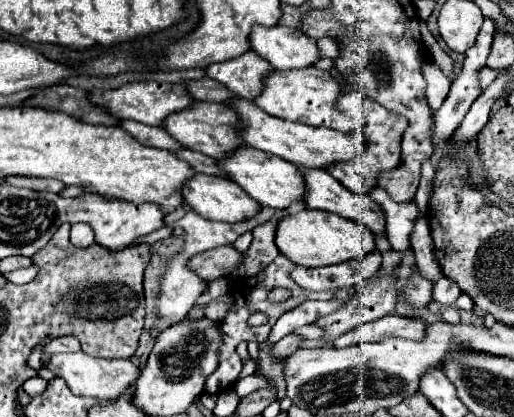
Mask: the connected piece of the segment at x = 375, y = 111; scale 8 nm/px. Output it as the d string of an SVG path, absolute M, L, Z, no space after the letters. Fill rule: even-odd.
M363 101L363 115L367 119L367 125L361 129L361 135L365 137L365 151L361 155L357 155L355 159L351 161L337 161L337 163L331 163L327 167L327 171L347 189L355 191L355 193L369 193L371 187L375 185L375 177L379 171L385 171L385 169L391 169L399 163L399 153L401 153L401 137L403 137L403 131L407 129L407 119L403 115L397 115L397 113L391 113L389 109L381 107L379 103L375 101Z

